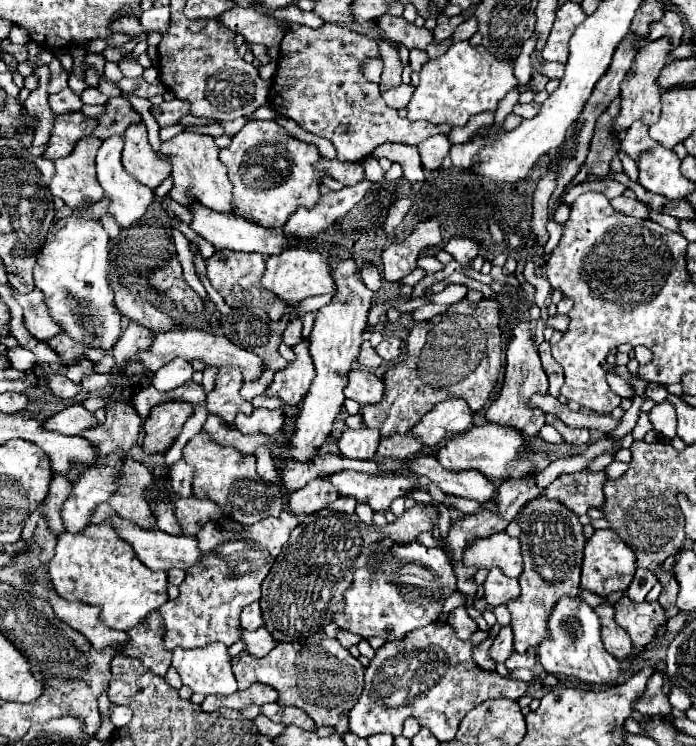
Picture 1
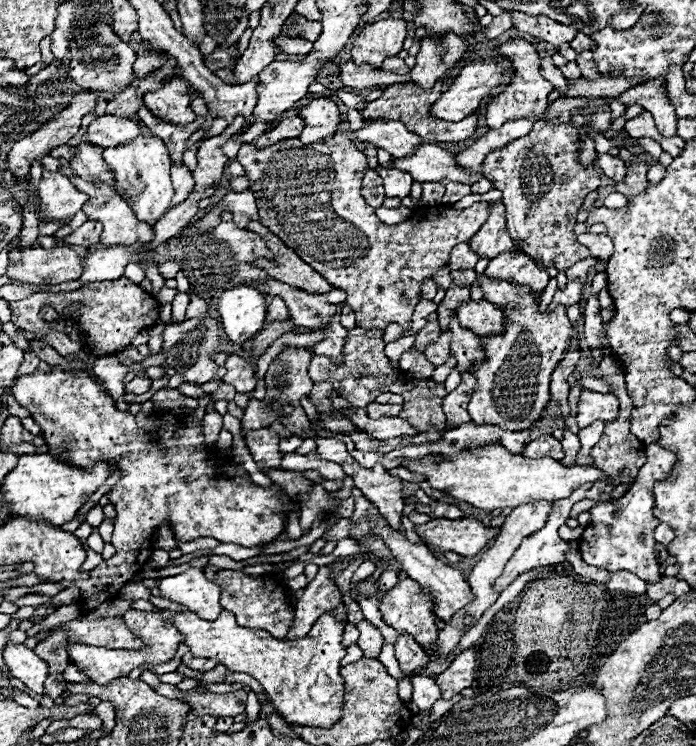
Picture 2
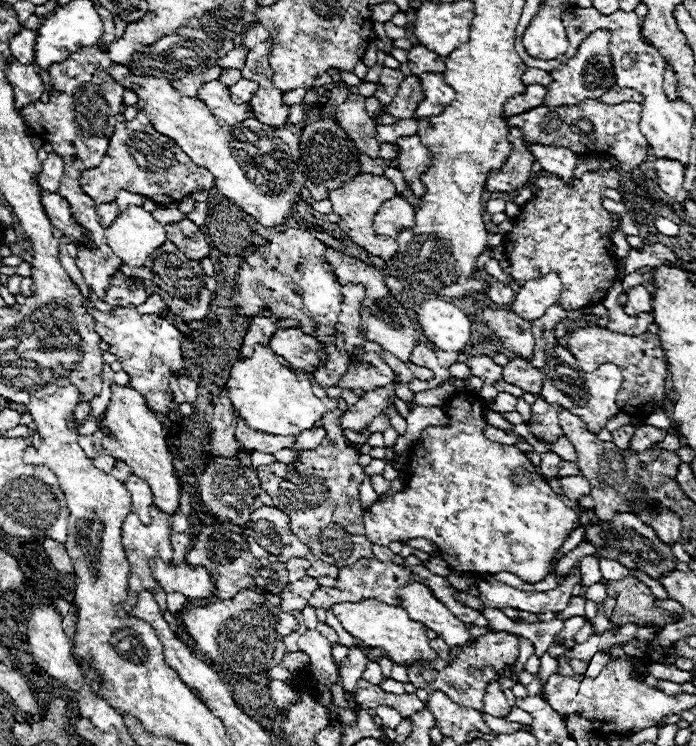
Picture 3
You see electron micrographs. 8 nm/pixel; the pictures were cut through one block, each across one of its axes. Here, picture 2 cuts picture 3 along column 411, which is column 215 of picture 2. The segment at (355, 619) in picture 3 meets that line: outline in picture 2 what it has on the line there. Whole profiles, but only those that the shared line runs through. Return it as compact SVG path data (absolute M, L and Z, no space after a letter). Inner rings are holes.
M154 608L152 612L160 612L166 622L172 622L178 632L184 634L184 644L196 658L212 658L230 672L254 676L288 722L330 728L330 724L338 722L338 716L342 716L344 680L338 674L338 668L346 654L346 648L342 646L346 620L338 620L332 612L322 614L310 632L298 640L278 640L266 630L242 628L228 610L222 610L212 622L198 618L194 612L174 612L166 608Z

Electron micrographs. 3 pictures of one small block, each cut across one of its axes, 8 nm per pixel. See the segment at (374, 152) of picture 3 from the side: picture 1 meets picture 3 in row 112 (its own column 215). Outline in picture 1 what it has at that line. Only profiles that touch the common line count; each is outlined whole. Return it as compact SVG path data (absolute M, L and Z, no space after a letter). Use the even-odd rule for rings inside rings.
M172 330L172 332L162 332L154 336L154 346L146 352L140 352L140 362L150 370L156 372L162 366L166 366L168 362L172 362L174 358L184 358L188 362L192 360L200 360L206 366L236 366L242 370L244 380L258 380L264 372L264 360L260 356L256 356L254 352L248 352L244 348L238 348L236 344L232 344L230 340L226 340L224 336L216 336L216 334L208 334L202 330Z

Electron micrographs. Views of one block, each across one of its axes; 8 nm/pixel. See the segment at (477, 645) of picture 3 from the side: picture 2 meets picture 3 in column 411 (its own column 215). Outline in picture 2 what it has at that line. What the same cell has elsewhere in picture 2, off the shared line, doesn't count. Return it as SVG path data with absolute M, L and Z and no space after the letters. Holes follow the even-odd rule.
M216 666L216 668L212 668L212 670L208 670L208 672L202 672L200 674L200 678L196 678L198 682L222 682L222 678L224 678L224 674L226 674L228 670L226 668L222 668L222 666Z

